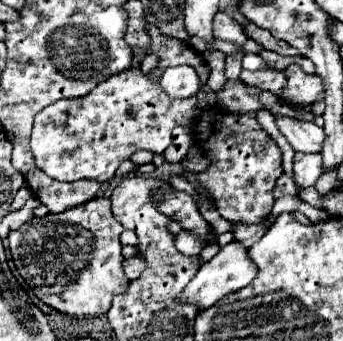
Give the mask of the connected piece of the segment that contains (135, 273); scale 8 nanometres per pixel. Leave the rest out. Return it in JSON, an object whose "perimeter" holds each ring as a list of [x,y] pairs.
{"perimeter":[[[134,256],[134,258],[124,260],[122,266],[124,266],[126,278],[128,278],[128,280],[136,280],[136,278],[142,274],[142,270],[144,270],[144,260],[142,260],[140,256]]]}

